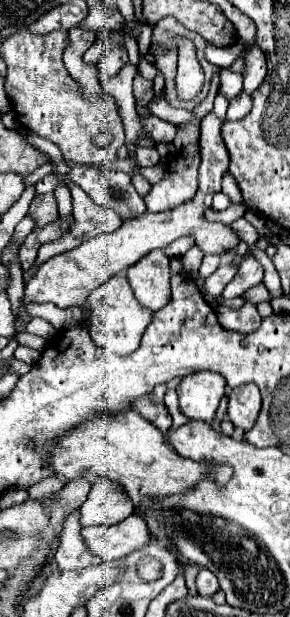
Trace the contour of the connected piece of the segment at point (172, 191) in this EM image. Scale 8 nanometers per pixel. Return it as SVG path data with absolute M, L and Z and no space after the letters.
M200 154L178 156L168 159L168 172L164 178L150 186L150 192L144 196L150 212L164 212L178 204L188 202L198 190L198 166Z

